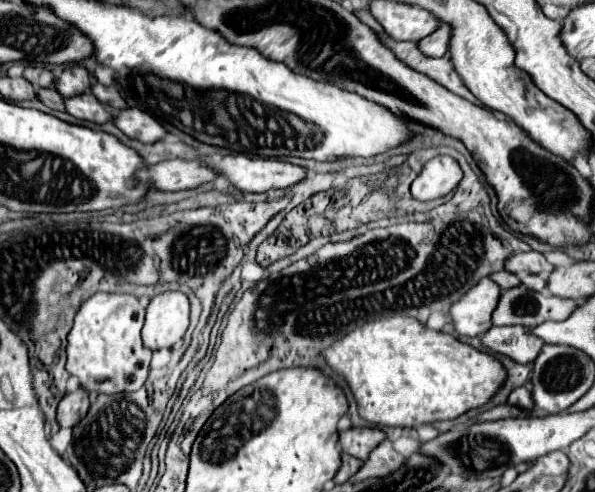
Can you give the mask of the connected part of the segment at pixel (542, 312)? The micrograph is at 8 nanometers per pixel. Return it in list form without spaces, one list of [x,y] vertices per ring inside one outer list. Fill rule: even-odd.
[[[524,285],[502,291],[496,311],[492,313],[494,325],[524,325],[536,327],[544,321],[562,321],[576,309],[572,299],[554,297],[550,293],[532,291]]]

